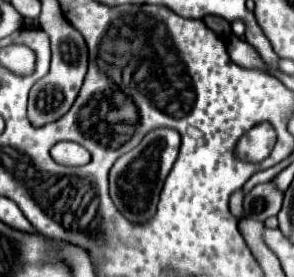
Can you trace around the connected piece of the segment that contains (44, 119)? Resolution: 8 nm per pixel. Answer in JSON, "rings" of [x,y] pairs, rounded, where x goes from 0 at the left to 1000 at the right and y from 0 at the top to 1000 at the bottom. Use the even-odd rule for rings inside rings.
{"rings":[[[146,94],[173,137],[173,253],[160,282],[126,289],[99,332],[99,433],[112,455],[146,455],[201,433],[255,368],[296,260],[296,166],[282,130],[248,94]]]}

